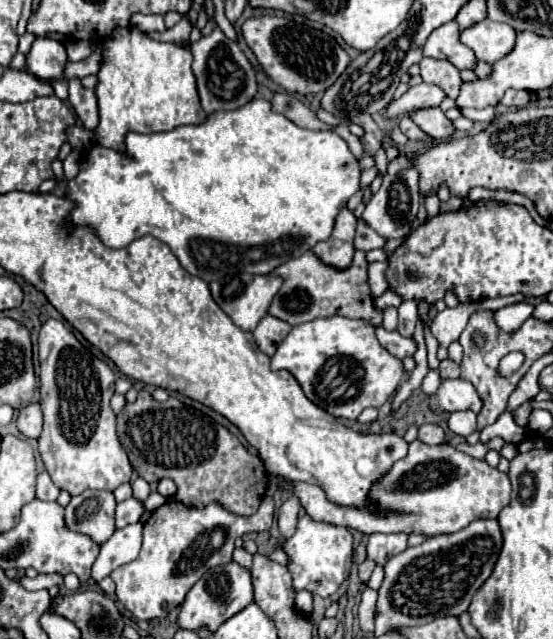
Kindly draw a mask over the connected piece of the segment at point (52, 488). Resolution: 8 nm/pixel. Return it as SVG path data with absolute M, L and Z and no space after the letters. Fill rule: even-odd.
M44 471L38 475L38 485L36 485L36 497L42 501L56 501L60 489L52 483L50 475Z

